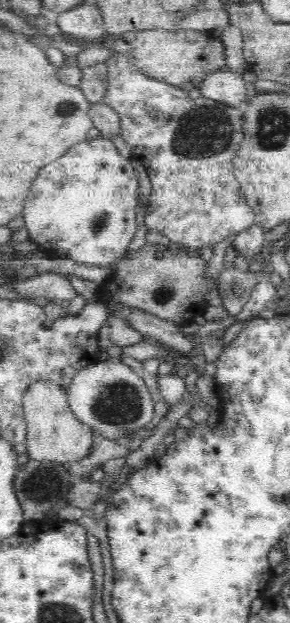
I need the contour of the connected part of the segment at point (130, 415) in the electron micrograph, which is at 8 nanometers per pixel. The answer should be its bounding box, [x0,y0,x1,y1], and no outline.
[67,361,154,438]

